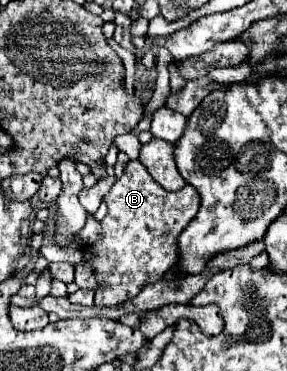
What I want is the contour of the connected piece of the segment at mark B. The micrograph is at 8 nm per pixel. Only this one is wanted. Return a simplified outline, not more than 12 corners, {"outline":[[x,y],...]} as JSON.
{"outline":[[135,160],[83,248],[115,306],[177,260],[199,210],[189,184],[161,188]]}

